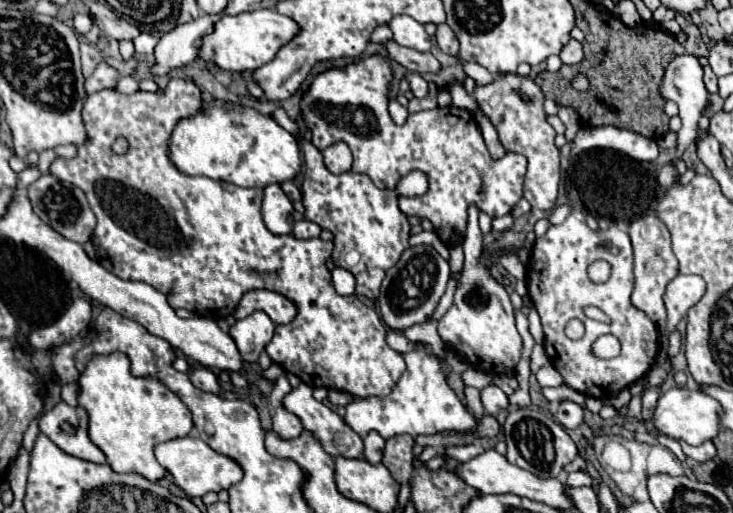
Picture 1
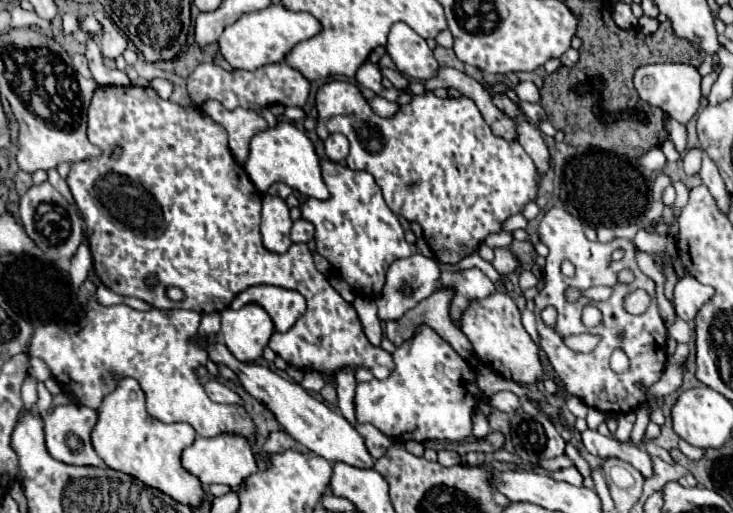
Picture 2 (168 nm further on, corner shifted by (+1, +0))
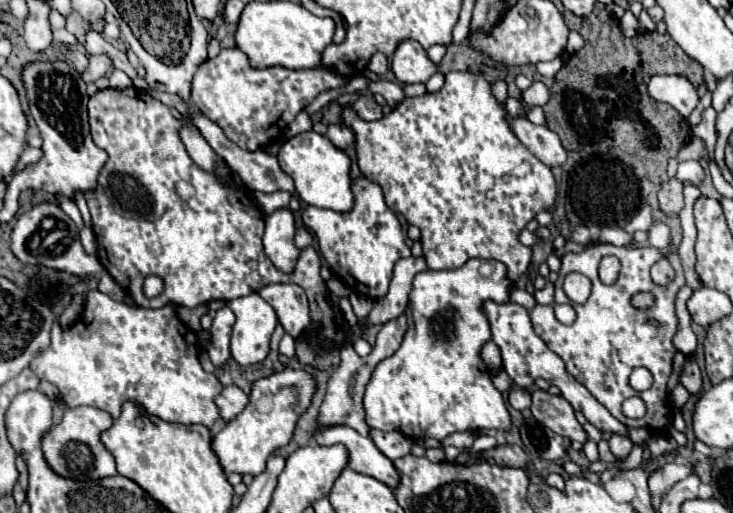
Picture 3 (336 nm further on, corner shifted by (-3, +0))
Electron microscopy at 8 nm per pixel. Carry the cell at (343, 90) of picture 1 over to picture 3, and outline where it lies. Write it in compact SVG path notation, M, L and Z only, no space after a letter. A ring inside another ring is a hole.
M448 73L446 75L446 83L438 93L424 93L422 97L412 97L412 99L404 99L392 113L388 113L386 117L378 119L378 121L362 121L352 109L342 111L342 119L344 123L354 131L356 135L356 153L358 153L358 165L360 171L374 183L378 183L384 191L384 199L386 205L392 211L398 211L410 225L416 225L422 231L422 247L424 247L424 261L430 269L434 271L448 271L448 269L458 269L460 265L464 265L468 259L480 257L480 259L496 259L502 261L508 267L508 277L518 281L518 277L526 271L528 263L530 263L530 255L532 249L522 245L518 235L520 231L528 225L528 221L532 221L540 211L548 211L554 205L556 199L556 181L552 171L538 161L520 141L518 137L512 133L512 127L508 125L508 117L526 117L524 105L520 99L514 97L506 97L506 105L496 101L496 97L492 97L492 85L474 73Z

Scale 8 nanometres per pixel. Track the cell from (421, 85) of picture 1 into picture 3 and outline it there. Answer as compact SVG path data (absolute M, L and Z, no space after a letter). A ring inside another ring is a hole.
M374 53L374 55L370 57L368 69L374 71L376 75L384 75L384 73L388 71L388 59L386 59L382 53Z

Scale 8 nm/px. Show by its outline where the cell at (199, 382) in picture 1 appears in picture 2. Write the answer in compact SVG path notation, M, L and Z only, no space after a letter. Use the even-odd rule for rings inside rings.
M216 379L204 383L204 389L206 389L208 397L212 401L216 401L216 403L240 403L242 405L242 399L234 391L230 391L226 385L222 385L220 381L216 381Z

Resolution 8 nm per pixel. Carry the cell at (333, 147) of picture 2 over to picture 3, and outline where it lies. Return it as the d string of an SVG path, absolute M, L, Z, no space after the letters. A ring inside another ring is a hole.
M332 123L328 125L326 137L340 149L346 149L348 145L354 143L354 133L344 125L344 123Z

